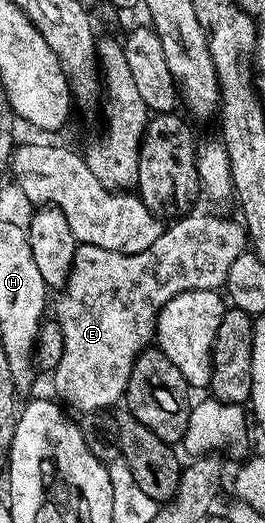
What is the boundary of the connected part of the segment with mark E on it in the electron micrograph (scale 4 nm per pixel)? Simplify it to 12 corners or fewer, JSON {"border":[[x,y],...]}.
{"border":[[189,216],[139,254],[78,244],[51,378],[82,413],[125,395],[157,316],[220,289],[244,223]]}

